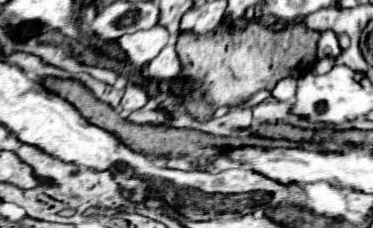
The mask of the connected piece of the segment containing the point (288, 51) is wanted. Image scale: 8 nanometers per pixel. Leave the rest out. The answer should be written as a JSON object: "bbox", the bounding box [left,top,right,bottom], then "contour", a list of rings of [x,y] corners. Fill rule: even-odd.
{"bbox":[177,23,319,105],"contour":[[[221,23],[207,35],[181,33],[177,39],[177,55],[183,67],[183,75],[207,85],[207,93],[213,105],[241,105],[261,89],[271,91],[279,79],[301,77],[311,71],[317,61],[319,33],[307,29],[303,23],[293,25],[287,31],[273,33],[259,23],[251,23],[243,33],[231,35]]]}

